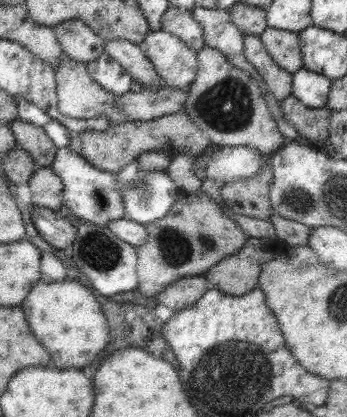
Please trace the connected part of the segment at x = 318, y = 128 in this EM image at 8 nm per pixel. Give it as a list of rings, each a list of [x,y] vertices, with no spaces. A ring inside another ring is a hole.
[[[291,94],[280,101],[280,109],[283,118],[308,142],[328,138],[331,112],[325,106],[320,109],[307,108]]]

